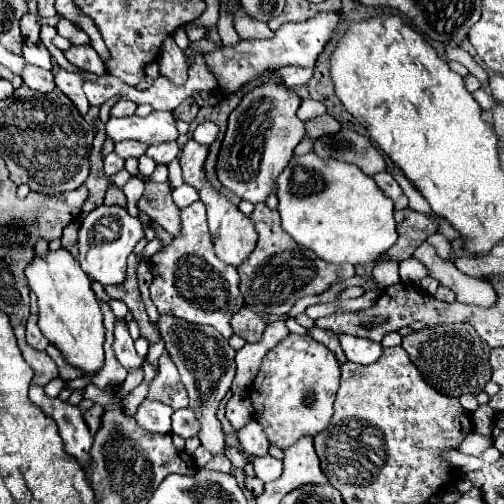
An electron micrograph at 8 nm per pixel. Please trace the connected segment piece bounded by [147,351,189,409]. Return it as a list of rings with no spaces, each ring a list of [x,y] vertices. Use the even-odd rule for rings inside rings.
[[[167,351],[159,357],[159,373],[149,383],[147,399],[167,403],[173,409],[187,407],[187,403],[189,403],[187,391],[179,379],[179,371],[177,371],[175,363],[171,363],[171,357],[167,355]]]

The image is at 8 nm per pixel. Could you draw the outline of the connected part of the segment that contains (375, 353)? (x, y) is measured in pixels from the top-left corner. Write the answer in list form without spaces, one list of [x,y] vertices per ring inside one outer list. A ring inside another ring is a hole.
[[[339,333],[339,341],[341,341],[343,353],[347,355],[347,359],[353,363],[361,363],[361,365],[375,363],[383,351],[381,343],[353,337],[353,335],[345,335],[345,333]]]

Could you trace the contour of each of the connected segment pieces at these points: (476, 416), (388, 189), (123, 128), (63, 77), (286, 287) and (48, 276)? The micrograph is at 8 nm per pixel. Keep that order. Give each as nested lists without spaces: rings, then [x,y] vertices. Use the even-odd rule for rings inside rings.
[[[487,404],[480,405],[479,409],[471,414],[471,418],[476,432],[492,437],[494,411]]]
[[[383,171],[383,173],[375,175],[373,179],[375,179],[377,187],[379,187],[387,197],[391,197],[391,199],[393,199],[395,209],[405,209],[405,207],[407,207],[407,203],[409,203],[409,201],[407,201],[407,197],[405,197],[405,193],[401,191],[401,187],[397,185],[397,181],[395,181],[387,171]]]
[[[153,111],[147,117],[111,117],[107,121],[107,137],[113,143],[125,141],[125,139],[137,139],[145,141],[149,145],[161,143],[161,141],[175,141],[177,139],[177,127],[175,117],[171,113]]]
[[[57,65],[53,69],[53,77],[55,77],[57,87],[73,101],[73,105],[79,109],[79,113],[85,115],[87,109],[89,109],[89,101],[87,101],[87,97],[83,93],[83,79],[79,77],[79,73],[67,71],[61,65]]]
[[[265,203],[255,205],[255,211],[251,213],[251,219],[255,221],[255,231],[259,233],[259,241],[251,257],[237,269],[241,283],[239,291],[249,307],[253,307],[257,313],[267,315],[287,315],[287,311],[293,307],[293,303],[299,297],[305,295],[319,295],[327,291],[333,283],[345,281],[355,275],[355,267],[345,263],[343,267],[327,263],[319,259],[313,251],[305,249],[303,245],[295,243],[287,233],[283,233],[279,225],[279,213],[269,209]]]
[[[67,249],[47,251],[45,257],[33,257],[31,265],[25,269],[29,289],[39,299],[39,329],[47,339],[57,345],[63,357],[87,371],[95,373],[103,367],[103,341],[105,327],[97,297],[91,289],[91,279],[83,273],[79,261],[71,257]]]

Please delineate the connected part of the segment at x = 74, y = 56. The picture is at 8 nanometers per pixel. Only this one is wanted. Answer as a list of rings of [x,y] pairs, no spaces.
[[[81,45],[81,47],[71,47],[65,51],[65,57],[71,65],[79,67],[81,71],[89,71],[95,73],[99,77],[105,75],[105,63],[103,59],[97,55],[97,51],[91,45]]]

